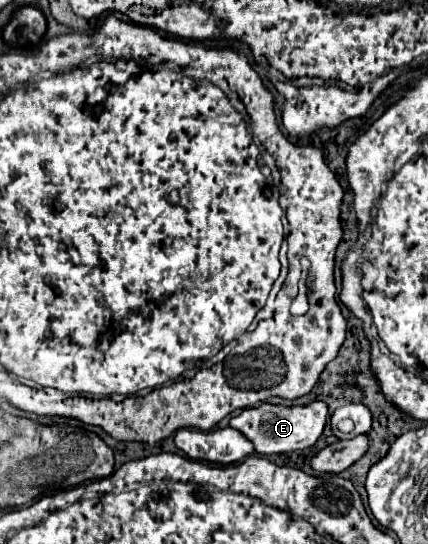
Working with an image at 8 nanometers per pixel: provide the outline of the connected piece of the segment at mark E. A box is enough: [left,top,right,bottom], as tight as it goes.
[230,400,328,454]

